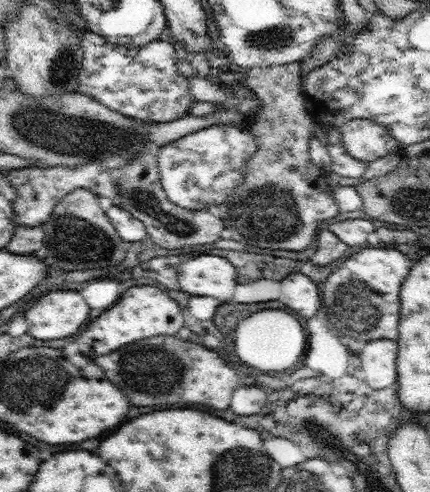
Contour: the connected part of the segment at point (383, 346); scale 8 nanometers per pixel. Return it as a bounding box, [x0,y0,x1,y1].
[362,339,397,390]

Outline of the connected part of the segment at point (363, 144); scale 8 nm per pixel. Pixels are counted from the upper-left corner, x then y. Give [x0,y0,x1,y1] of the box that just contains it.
[336,120,400,163]

